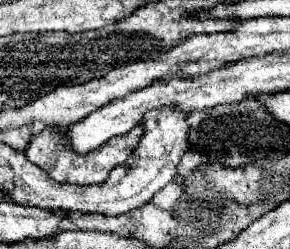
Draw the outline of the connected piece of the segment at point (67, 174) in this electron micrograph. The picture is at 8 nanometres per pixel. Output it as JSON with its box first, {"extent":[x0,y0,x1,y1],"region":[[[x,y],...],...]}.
{"extent":[26,128,144,184],"region":[[[44,128],[42,132],[38,132],[36,136],[32,136],[26,156],[28,160],[32,160],[34,164],[38,164],[42,170],[46,170],[54,180],[58,182],[68,182],[68,184],[100,184],[104,180],[108,180],[108,174],[126,162],[126,158],[132,154],[132,148],[138,146],[140,136],[144,134],[144,128],[132,128],[132,132],[124,134],[124,136],[114,136],[112,140],[108,140],[108,144],[100,146],[96,152],[88,152],[88,156],[76,156],[74,152],[68,152],[68,148],[64,148],[60,144],[60,132],[64,132],[64,128]]]}

